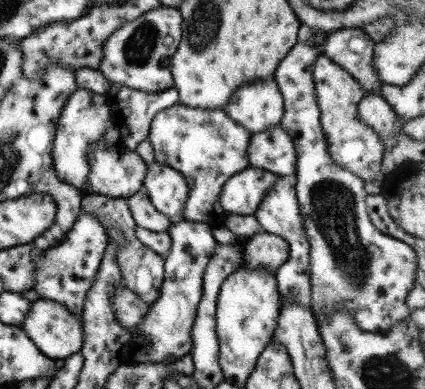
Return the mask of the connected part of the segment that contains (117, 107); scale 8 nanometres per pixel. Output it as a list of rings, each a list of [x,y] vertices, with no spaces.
[[[113,82],[107,92],[116,119],[121,142],[134,152],[136,145],[147,139],[152,117],[164,108],[178,103],[176,89],[147,93]]]

